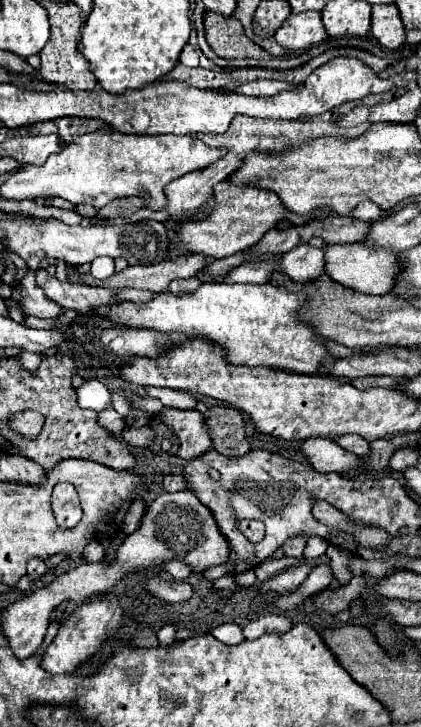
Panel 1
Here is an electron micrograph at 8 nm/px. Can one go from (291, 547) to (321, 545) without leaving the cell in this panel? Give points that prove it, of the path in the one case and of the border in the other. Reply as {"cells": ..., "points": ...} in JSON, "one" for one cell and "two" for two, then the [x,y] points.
{"cells":"two","points":[[303,560],[303,553],[306,547],[307,539]]}

